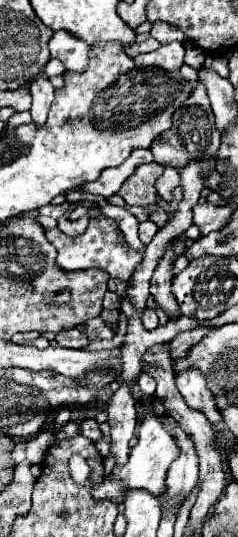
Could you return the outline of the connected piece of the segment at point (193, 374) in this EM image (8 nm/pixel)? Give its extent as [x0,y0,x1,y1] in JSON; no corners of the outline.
[175,367,221,423]

